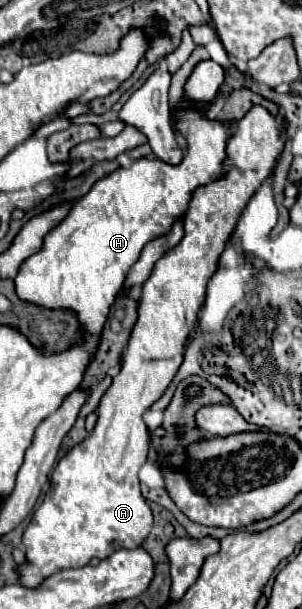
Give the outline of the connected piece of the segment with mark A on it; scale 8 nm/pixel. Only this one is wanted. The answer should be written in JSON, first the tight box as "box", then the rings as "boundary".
{"box":[20,105,284,587],"boundary":[[[260,105],[252,107],[250,113],[232,129],[232,135],[226,143],[226,173],[224,177],[210,181],[210,185],[200,185],[190,199],[188,211],[184,213],[184,239],[170,249],[162,259],[156,261],[148,281],[142,287],[140,307],[138,307],[138,321],[132,329],[130,343],[124,353],[124,361],[120,373],[114,377],[114,383],[102,397],[98,405],[98,423],[94,431],[78,443],[72,451],[66,453],[58,461],[50,477],[50,489],[42,501],[42,505],[34,511],[28,529],[24,531],[24,545],[28,563],[20,565],[20,583],[26,587],[36,587],[48,575],[68,569],[68,567],[82,567],[88,565],[92,557],[106,559],[116,549],[134,549],[138,547],[152,529],[152,511],[144,497],[140,495],[138,483],[138,469],[146,463],[148,457],[148,441],[150,431],[144,423],[144,413],[158,401],[168,385],[172,383],[184,355],[184,343],[196,323],[200,305],[206,299],[206,283],[214,275],[218,267],[218,259],[230,241],[230,235],[242,215],[244,207],[248,205],[250,197],[256,189],[264,183],[268,175],[272,175],[276,159],[284,147],[284,127],[278,127],[276,119],[262,109]]]}

